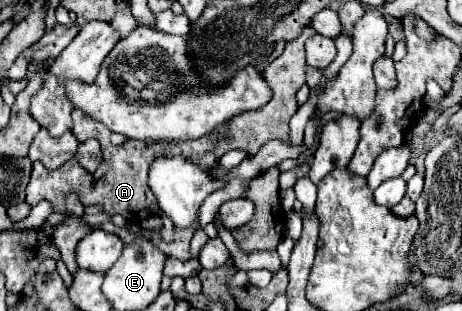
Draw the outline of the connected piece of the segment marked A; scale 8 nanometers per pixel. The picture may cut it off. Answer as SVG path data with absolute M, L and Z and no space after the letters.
M81 109L73 111L73 135L77 137L95 137L101 143L101 151L103 151L103 163L99 165L99 169L91 175L87 173L75 159L71 159L69 163L61 165L55 171L45 171L45 167L41 167L41 163L33 163L33 171L31 171L31 179L27 185L27 195L25 195L25 203L29 207L35 207L39 201L49 201L55 213L65 213L69 215L67 207L65 207L65 197L69 193L77 193L79 201L83 207L87 205L103 205L105 213L109 215L123 215L125 219L137 219L137 217L153 217L159 215L159 205L155 195L149 191L147 185L147 167L153 161L155 153L167 153L167 155L177 155L181 153L177 147L173 145L145 145L140 140L127 140L123 145L113 145L109 141L109 129L95 121L93 117L89 117L87 113L83 113Z

